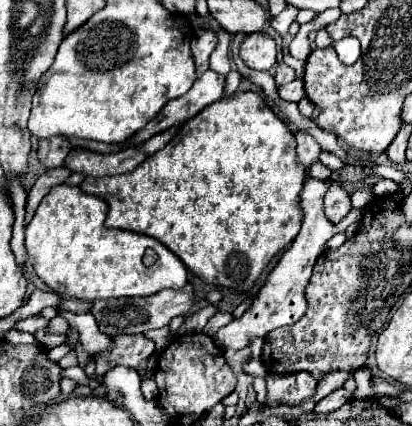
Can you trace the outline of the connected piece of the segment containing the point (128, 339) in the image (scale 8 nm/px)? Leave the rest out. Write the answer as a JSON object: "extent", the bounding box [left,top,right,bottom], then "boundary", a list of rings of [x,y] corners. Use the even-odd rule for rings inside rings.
{"extent":[95,334,155,376],"boundary":[[[119,334],[113,338],[113,348],[107,358],[95,358],[97,376],[102,376],[109,370],[111,364],[123,364],[137,368],[143,360],[147,360],[155,352],[155,342],[141,336]]]}

